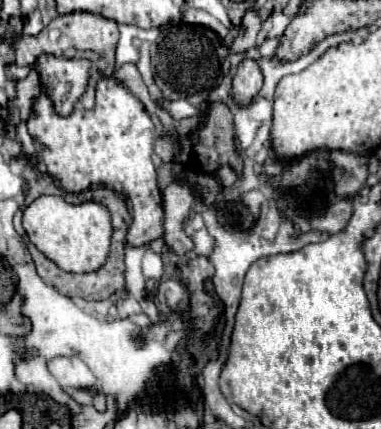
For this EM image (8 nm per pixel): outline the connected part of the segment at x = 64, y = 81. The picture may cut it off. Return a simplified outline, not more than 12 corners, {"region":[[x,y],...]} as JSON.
{"region":[[41,55],[55,113],[67,117],[87,87],[91,61]]}

